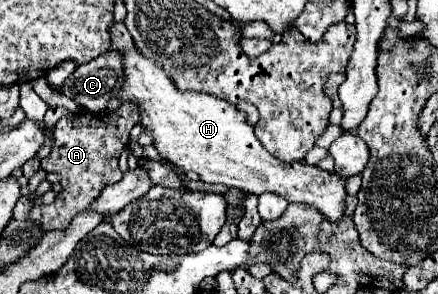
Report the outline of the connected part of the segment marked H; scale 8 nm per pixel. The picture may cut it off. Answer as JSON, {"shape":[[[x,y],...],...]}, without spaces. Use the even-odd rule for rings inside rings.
{"shape":[[[121,22],[111,26],[111,50],[123,52],[125,84],[119,98],[113,98],[107,108],[115,110],[123,102],[137,102],[141,108],[141,124],[153,132],[153,144],[161,158],[167,158],[185,172],[199,174],[203,182],[223,184],[227,188],[235,186],[257,196],[273,192],[287,202],[315,206],[329,222],[339,222],[339,218],[343,218],[347,190],[345,180],[339,178],[339,174],[303,162],[281,162],[263,148],[253,126],[245,122],[245,114],[233,104],[211,94],[179,92],[169,76],[135,48],[131,34]]]}

